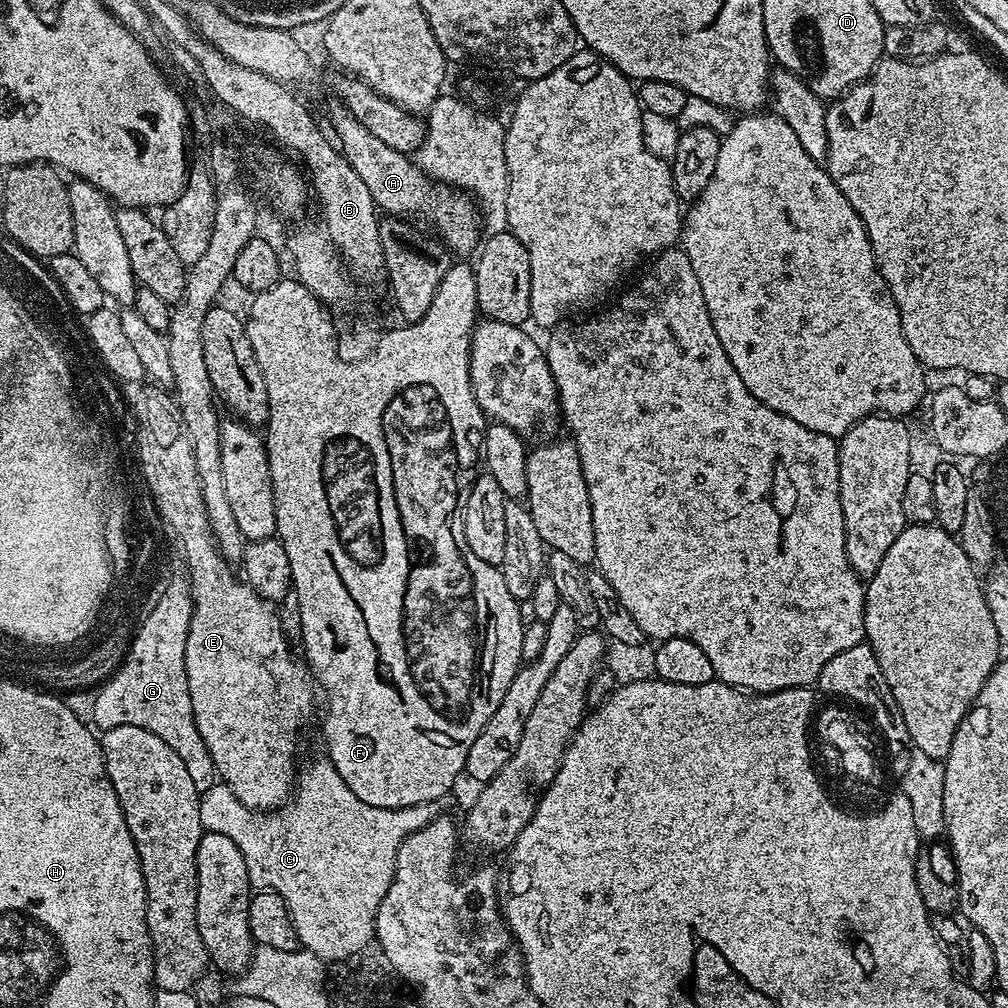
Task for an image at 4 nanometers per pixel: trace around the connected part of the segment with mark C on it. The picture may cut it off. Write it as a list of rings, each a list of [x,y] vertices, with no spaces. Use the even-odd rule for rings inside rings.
[[[327,758],[312,760],[305,768],[303,765],[294,781],[290,799],[266,812],[255,812],[242,806],[223,782],[200,793],[201,829],[226,834],[226,838],[242,850],[253,889],[276,892],[284,899],[301,945],[325,962],[344,960],[364,952],[367,944],[373,943],[378,906],[382,906],[382,898],[386,898],[390,890],[390,882],[396,873],[398,850],[406,837],[422,830],[422,826],[435,820],[437,815],[436,804],[383,808],[362,802],[362,798],[342,782],[342,774],[338,774]]]

